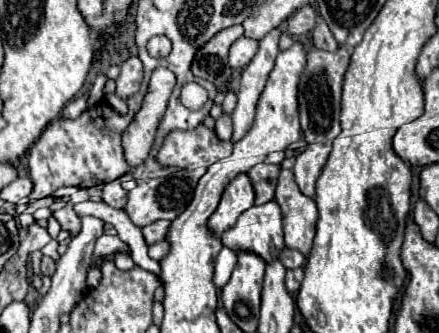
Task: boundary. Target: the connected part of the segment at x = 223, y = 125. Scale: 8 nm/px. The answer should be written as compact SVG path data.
M223 114L219 120L217 120L217 126L215 126L215 132L221 140L231 140L233 136L233 122L231 122L231 116Z

